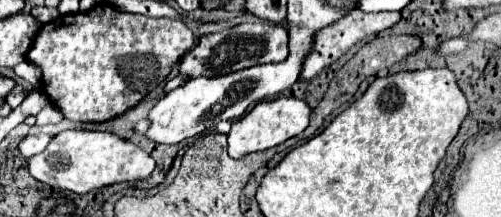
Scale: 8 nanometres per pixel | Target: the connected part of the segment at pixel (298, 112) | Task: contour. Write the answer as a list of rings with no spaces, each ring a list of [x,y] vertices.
[[[281,96],[277,100],[259,102],[247,116],[233,122],[231,132],[229,132],[229,154],[233,158],[243,158],[251,152],[279,146],[285,140],[301,134],[309,126],[309,114],[311,114],[311,108],[303,100],[293,98],[293,96],[289,98]]]

